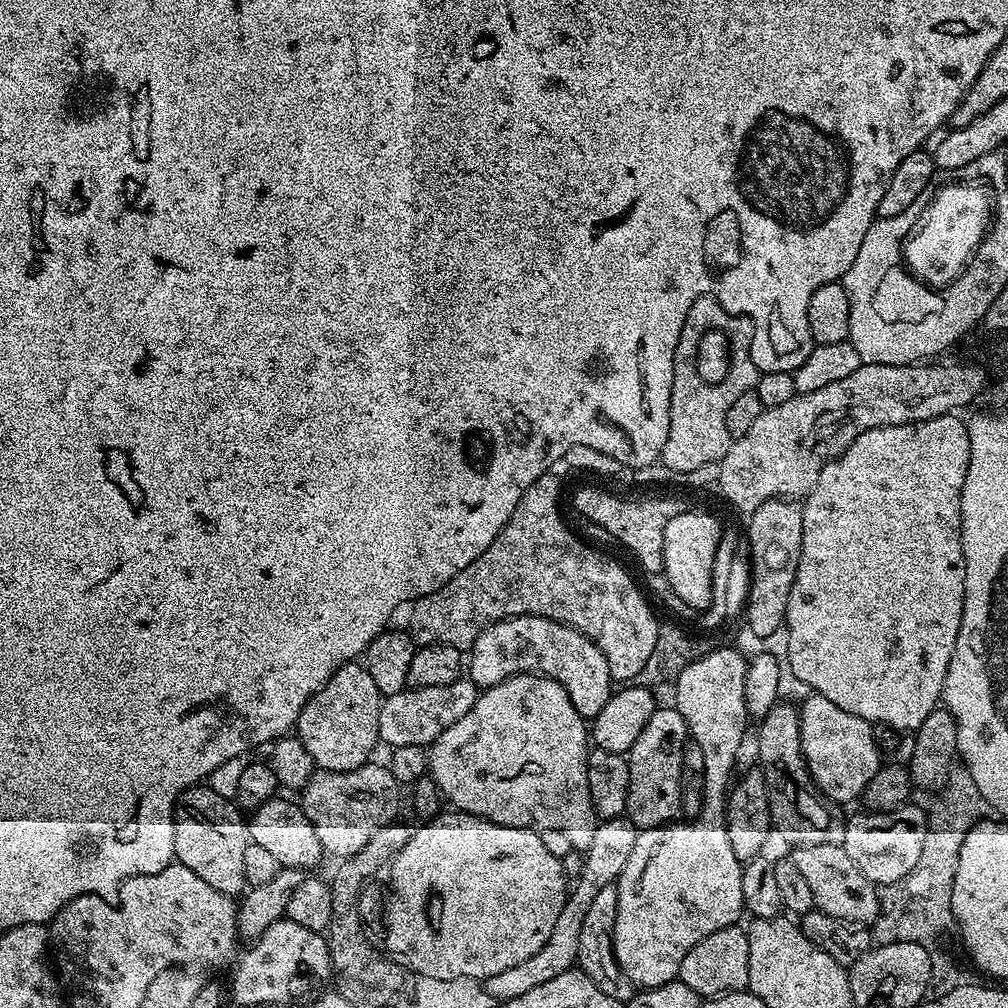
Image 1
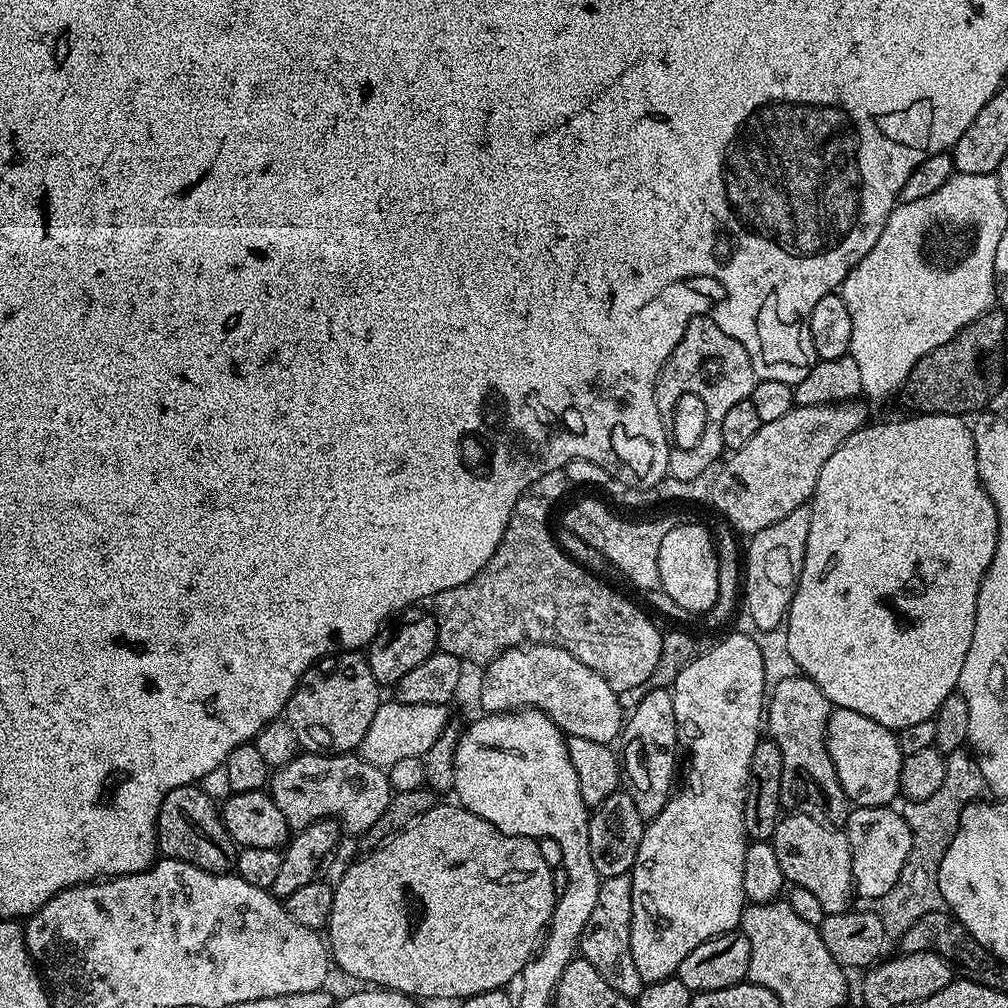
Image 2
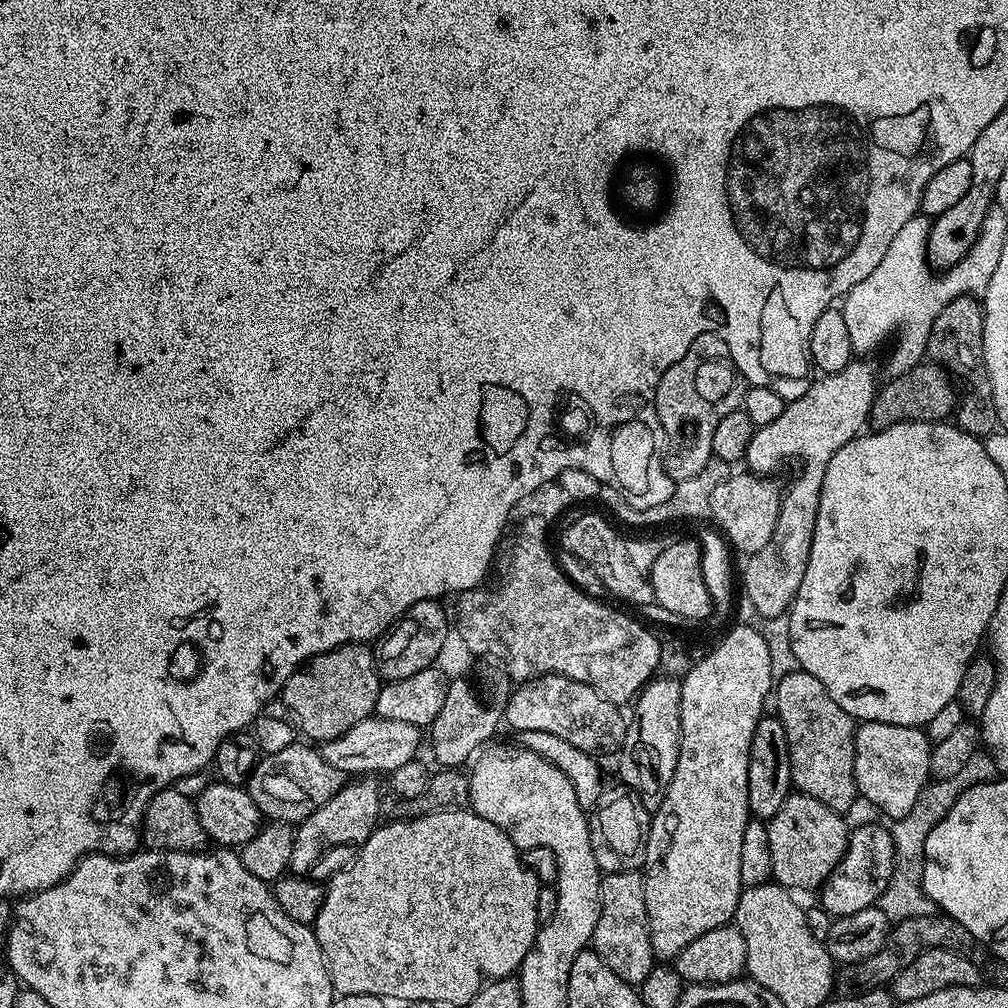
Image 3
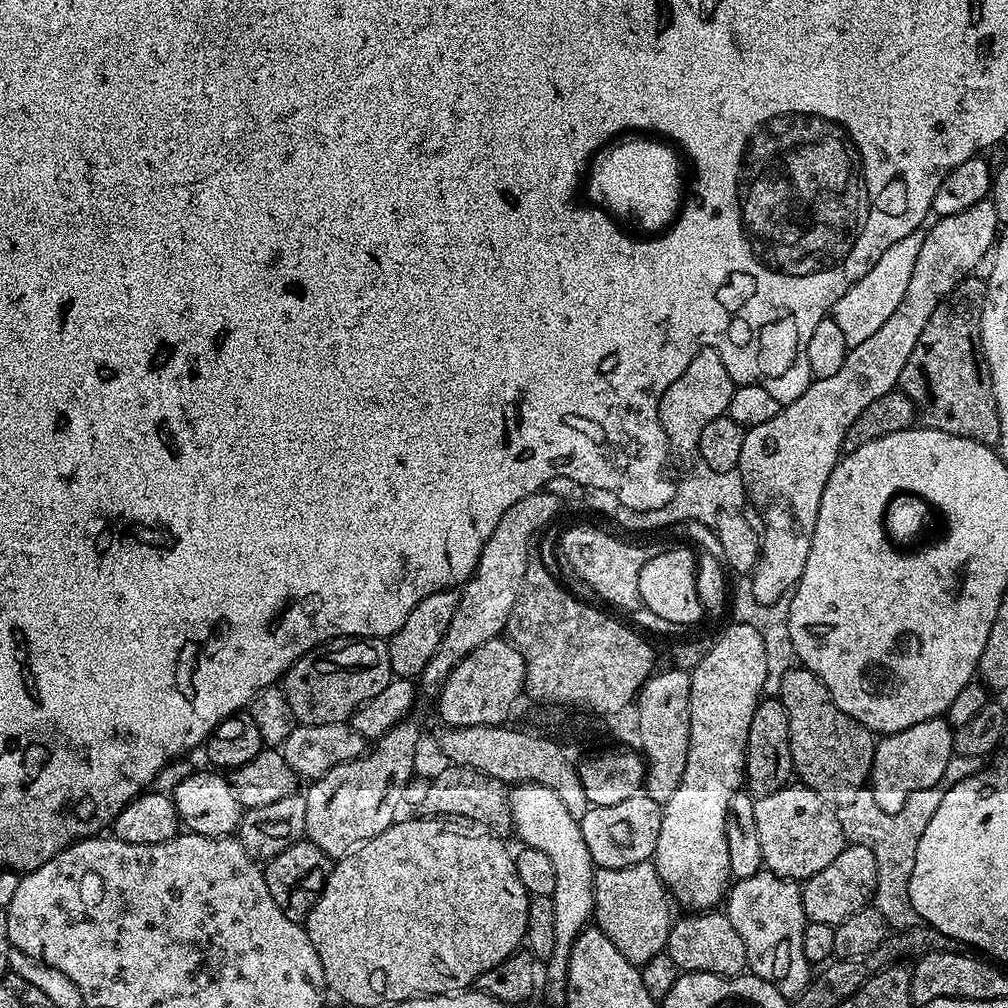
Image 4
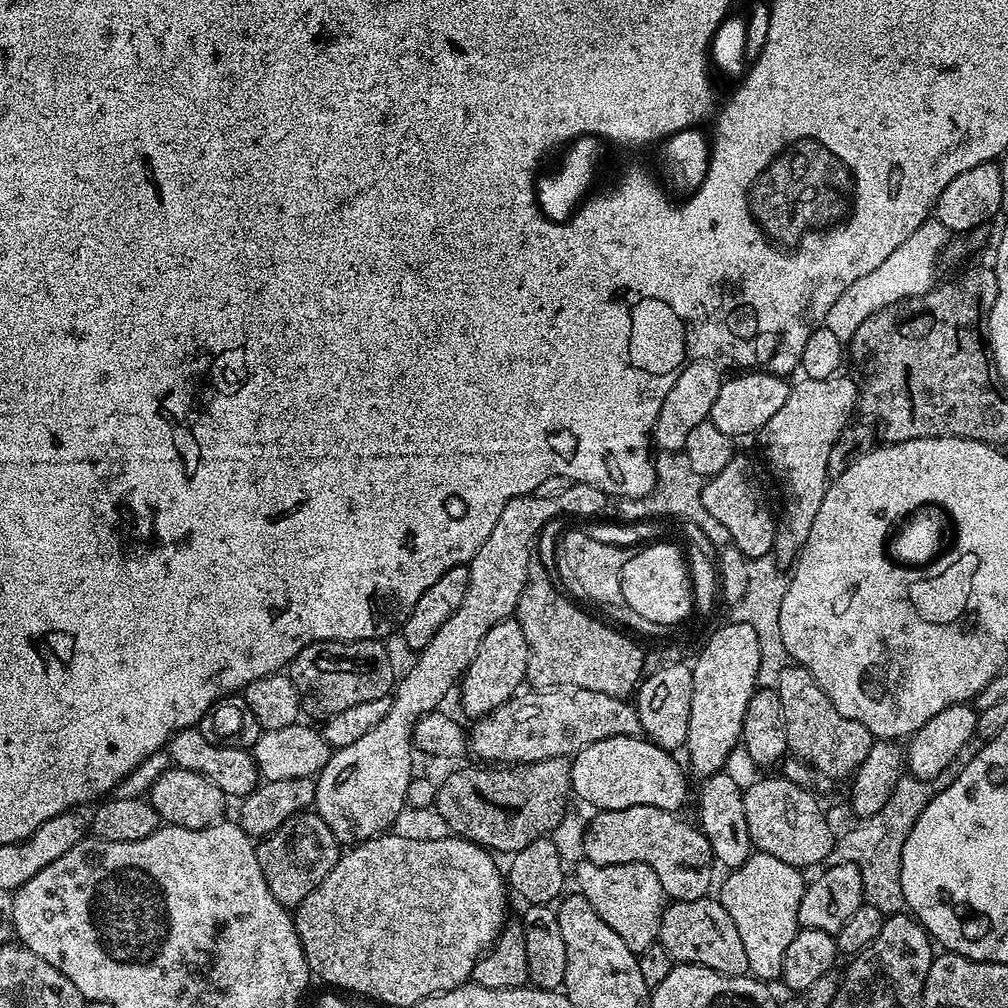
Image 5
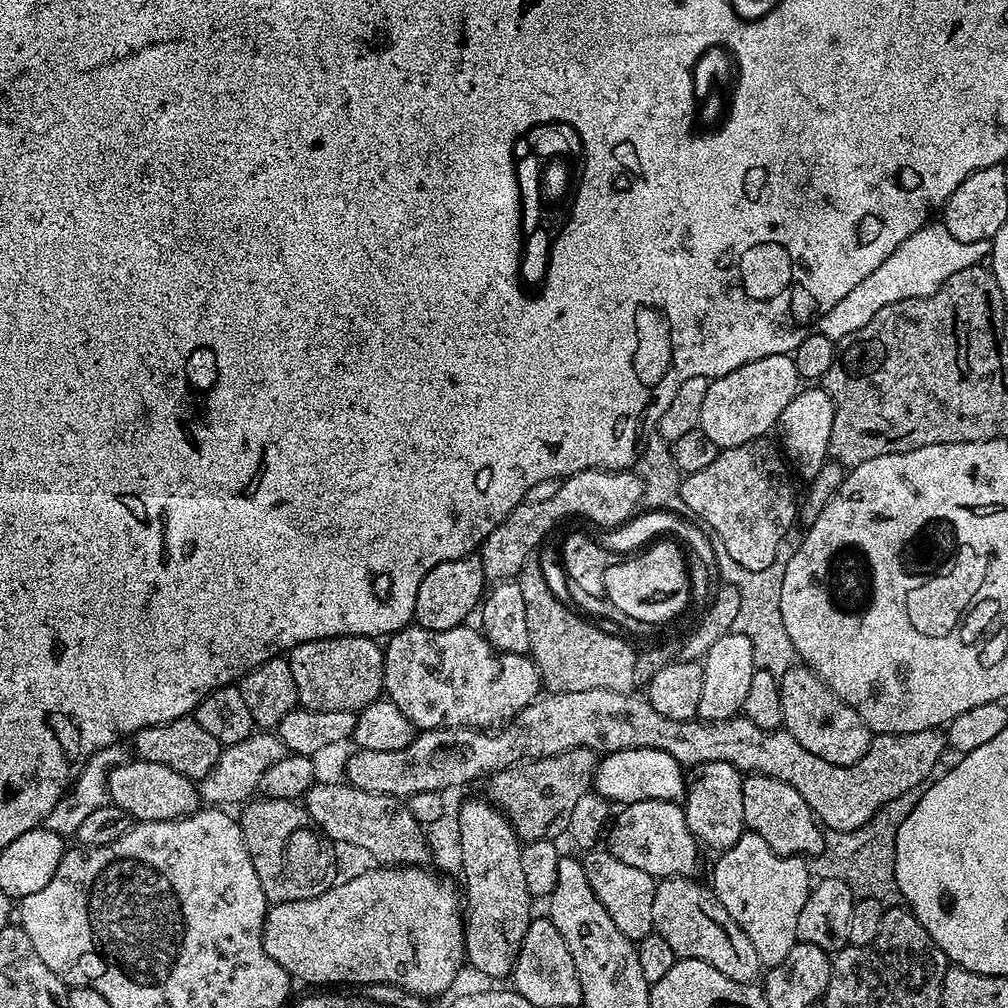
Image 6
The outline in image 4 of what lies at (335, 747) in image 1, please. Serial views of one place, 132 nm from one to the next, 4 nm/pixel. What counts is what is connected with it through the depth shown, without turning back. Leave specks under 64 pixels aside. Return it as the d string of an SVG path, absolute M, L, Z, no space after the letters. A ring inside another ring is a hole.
M341 638L338 640L330 640L327 644L319 644L317 648L311 648L307 654L300 656L293 662L292 667L284 673L282 677L282 687L286 698L290 702L290 710L294 710L294 718L297 725L301 724L343 724L370 698L374 698L374 694L386 690L386 686L394 679L392 675L392 667L390 666L390 654L388 653L388 645L380 638Z

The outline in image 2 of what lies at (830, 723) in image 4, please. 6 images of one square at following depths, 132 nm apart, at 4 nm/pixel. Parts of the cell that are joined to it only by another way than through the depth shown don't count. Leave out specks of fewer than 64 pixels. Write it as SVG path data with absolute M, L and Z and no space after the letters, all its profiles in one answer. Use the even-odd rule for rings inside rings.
M801 674L794 678L785 678L783 682L778 682L776 688L771 689L770 695L767 697L766 732L782 750L784 778L788 782L780 787L781 805L788 810L803 809L809 814L819 813L818 810L821 808L824 811L822 813L823 819L827 823L831 824L833 828L843 829L848 822L850 801L846 798L838 778L832 771L832 765L828 762L828 746L826 743L828 716L832 713L833 707L826 698L826 694L822 694L822 690L818 690L818 686L810 677Z

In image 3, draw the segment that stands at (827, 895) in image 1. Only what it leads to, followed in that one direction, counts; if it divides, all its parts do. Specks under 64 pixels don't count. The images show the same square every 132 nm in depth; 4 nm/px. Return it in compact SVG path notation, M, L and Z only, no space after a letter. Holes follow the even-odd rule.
M789 794L786 802L767 821L770 834L770 866L772 880L789 890L796 888L819 889L828 881L828 876L838 866L848 845L850 824L839 812L830 810L818 798L803 794Z

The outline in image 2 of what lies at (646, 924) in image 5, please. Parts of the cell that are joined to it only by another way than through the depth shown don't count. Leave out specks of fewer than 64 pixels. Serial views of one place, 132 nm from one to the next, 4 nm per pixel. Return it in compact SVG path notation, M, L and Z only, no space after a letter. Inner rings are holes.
M605 876L600 881L598 890L598 903L590 914L590 922L580 935L578 945L579 955L618 994L635 998L644 989L644 980L638 974L638 966L634 966L634 954L630 950L630 922L632 921L632 877L626 876Z

